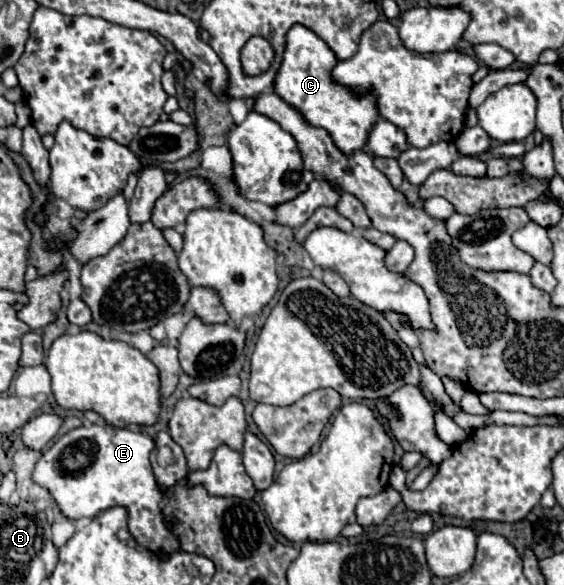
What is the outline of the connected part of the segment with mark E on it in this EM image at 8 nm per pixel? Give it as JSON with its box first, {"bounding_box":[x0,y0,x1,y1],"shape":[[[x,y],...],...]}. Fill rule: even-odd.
{"bounding_box":[32,427,180,559],"shape":[[[78,427],[62,435],[36,463],[32,481],[44,487],[56,501],[60,513],[68,519],[96,517],[110,507],[124,507],[128,511],[130,535],[156,557],[164,559],[180,551],[180,539],[172,533],[170,523],[164,519],[160,501],[164,491],[156,483],[150,465],[150,451],[154,439],[144,433],[116,427]]]}

